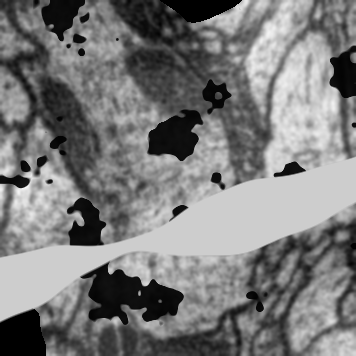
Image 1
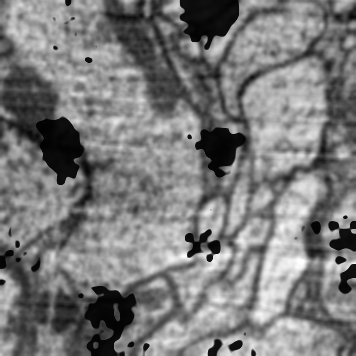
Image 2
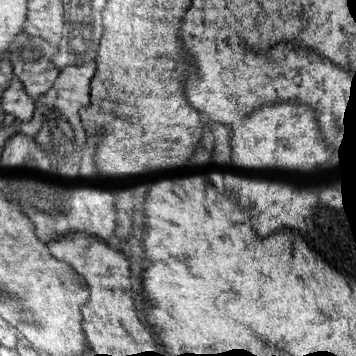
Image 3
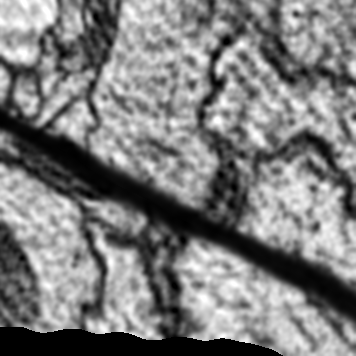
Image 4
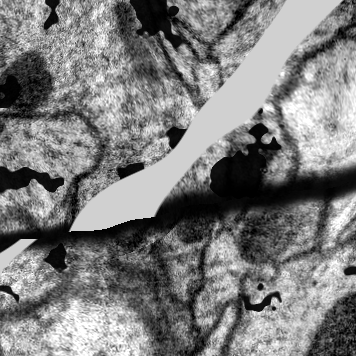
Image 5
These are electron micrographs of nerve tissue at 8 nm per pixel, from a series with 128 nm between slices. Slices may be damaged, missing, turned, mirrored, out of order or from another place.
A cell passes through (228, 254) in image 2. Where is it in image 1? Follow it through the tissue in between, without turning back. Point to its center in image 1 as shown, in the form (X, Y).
(251, 321)

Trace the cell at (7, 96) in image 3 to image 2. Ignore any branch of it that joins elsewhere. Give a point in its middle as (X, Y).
(252, 238)

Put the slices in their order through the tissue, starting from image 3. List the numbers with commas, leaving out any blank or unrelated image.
3, 4, 5, 2, 1

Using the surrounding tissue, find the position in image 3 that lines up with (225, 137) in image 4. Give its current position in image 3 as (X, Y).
(216, 122)

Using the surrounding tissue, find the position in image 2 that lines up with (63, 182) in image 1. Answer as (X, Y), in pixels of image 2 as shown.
(23, 174)

